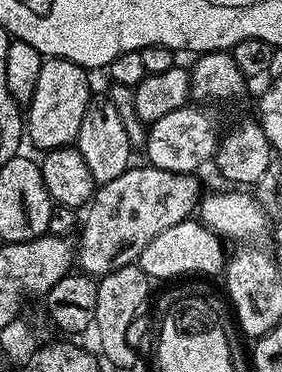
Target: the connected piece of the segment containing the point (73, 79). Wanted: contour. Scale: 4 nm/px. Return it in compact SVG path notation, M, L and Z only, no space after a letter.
M52 57L44 60L41 75L37 75L37 87L33 99L25 107L25 137L39 148L66 149L79 139L81 119L85 119L85 107L90 103L93 90L88 70L69 59Z

